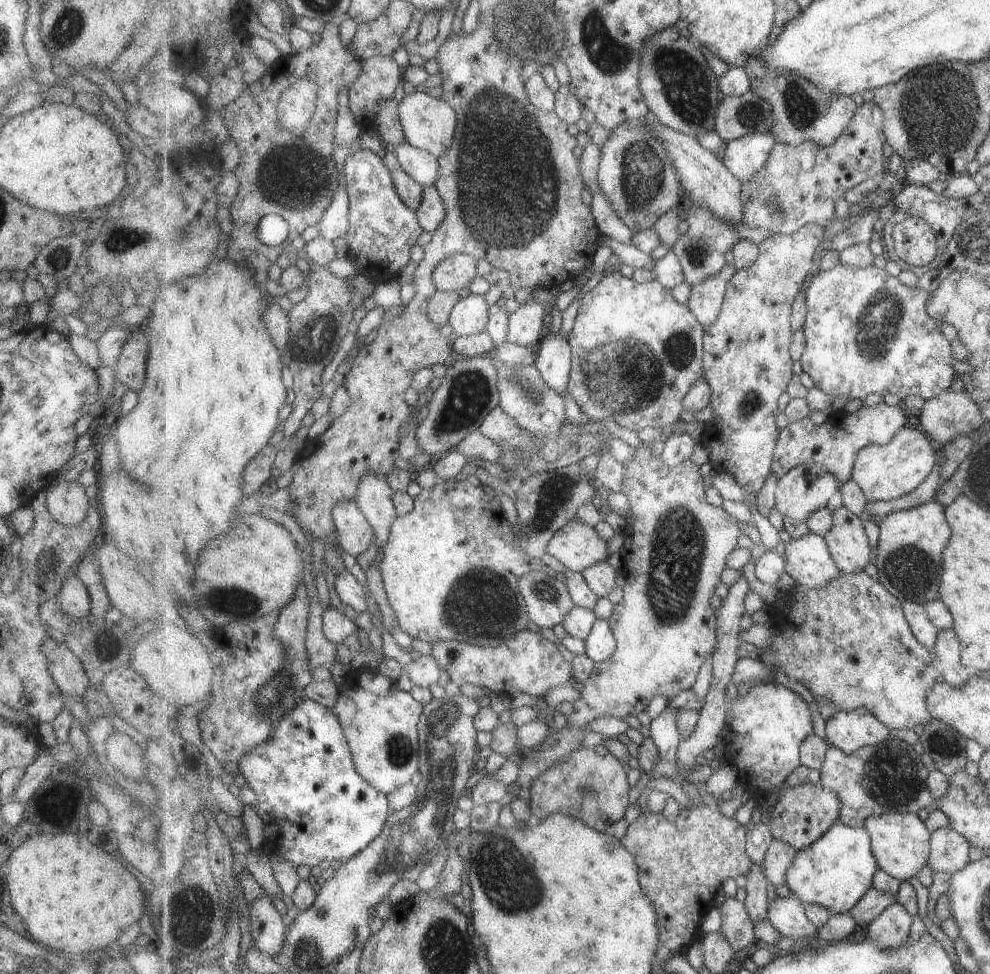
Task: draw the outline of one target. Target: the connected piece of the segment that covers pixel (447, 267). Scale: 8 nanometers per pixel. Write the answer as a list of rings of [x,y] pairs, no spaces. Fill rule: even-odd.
[[[454,254],[445,258],[433,271],[433,282],[439,291],[458,291],[477,276],[477,259],[473,255]]]

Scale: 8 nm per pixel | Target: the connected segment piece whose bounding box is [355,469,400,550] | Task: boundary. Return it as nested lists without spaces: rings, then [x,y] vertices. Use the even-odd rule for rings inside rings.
[[[369,469],[361,479],[355,500],[358,507],[365,513],[369,522],[373,525],[374,533],[376,534],[375,543],[377,544],[377,548],[381,548],[382,550],[391,536],[393,523],[400,515],[394,503],[395,492],[396,490],[391,488],[391,484],[387,482],[385,475]]]

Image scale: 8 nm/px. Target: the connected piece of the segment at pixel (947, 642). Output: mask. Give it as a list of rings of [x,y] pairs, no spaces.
[[[954,628],[939,630],[934,651],[941,664],[944,680],[962,687],[971,670],[962,663],[962,644]]]

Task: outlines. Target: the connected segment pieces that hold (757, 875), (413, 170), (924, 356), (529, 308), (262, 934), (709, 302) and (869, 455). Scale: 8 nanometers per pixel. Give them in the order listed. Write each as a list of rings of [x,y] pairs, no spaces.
[[[752,862],[752,868],[746,876],[748,897],[746,905],[749,911],[749,916],[752,916],[754,922],[762,921],[768,917],[768,906],[770,905],[769,896],[767,896],[767,875],[763,867]]]
[[[405,141],[392,148],[397,153],[404,169],[423,186],[436,186],[439,178],[439,161],[431,152]]]
[[[840,262],[834,269],[822,269],[806,290],[808,313],[803,328],[806,346],[799,360],[804,372],[828,395],[846,396],[848,400],[863,400],[871,393],[894,393],[901,399],[914,394],[926,401],[943,394],[956,378],[955,358],[951,342],[928,313],[929,297],[929,291],[905,286],[876,264],[852,267]]]
[[[525,303],[510,315],[508,340],[516,345],[538,345],[544,335],[543,328],[548,324],[548,310],[539,303]]]
[[[264,894],[257,897],[249,906],[251,919],[251,936],[263,954],[275,956],[282,952],[286,941],[287,927],[283,924],[281,912],[273,906],[271,897]]]
[[[727,263],[720,273],[706,278],[706,281],[699,284],[691,285],[688,305],[705,328],[717,322],[725,300],[727,285],[737,271],[735,265]]]
[[[908,424],[902,426],[898,433],[885,444],[864,446],[856,456],[852,479],[859,483],[869,501],[890,501],[901,498],[914,491],[936,468],[938,462],[938,446],[932,446],[932,441],[922,428],[911,428]]]

